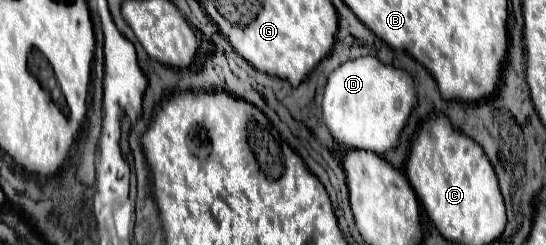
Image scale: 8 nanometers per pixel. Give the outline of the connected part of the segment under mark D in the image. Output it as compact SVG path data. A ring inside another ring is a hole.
M365 56L349 60L331 72L321 106L325 124L337 144L383 156L397 146L399 134L415 102L413 80L409 74L395 66L381 64L373 56Z

